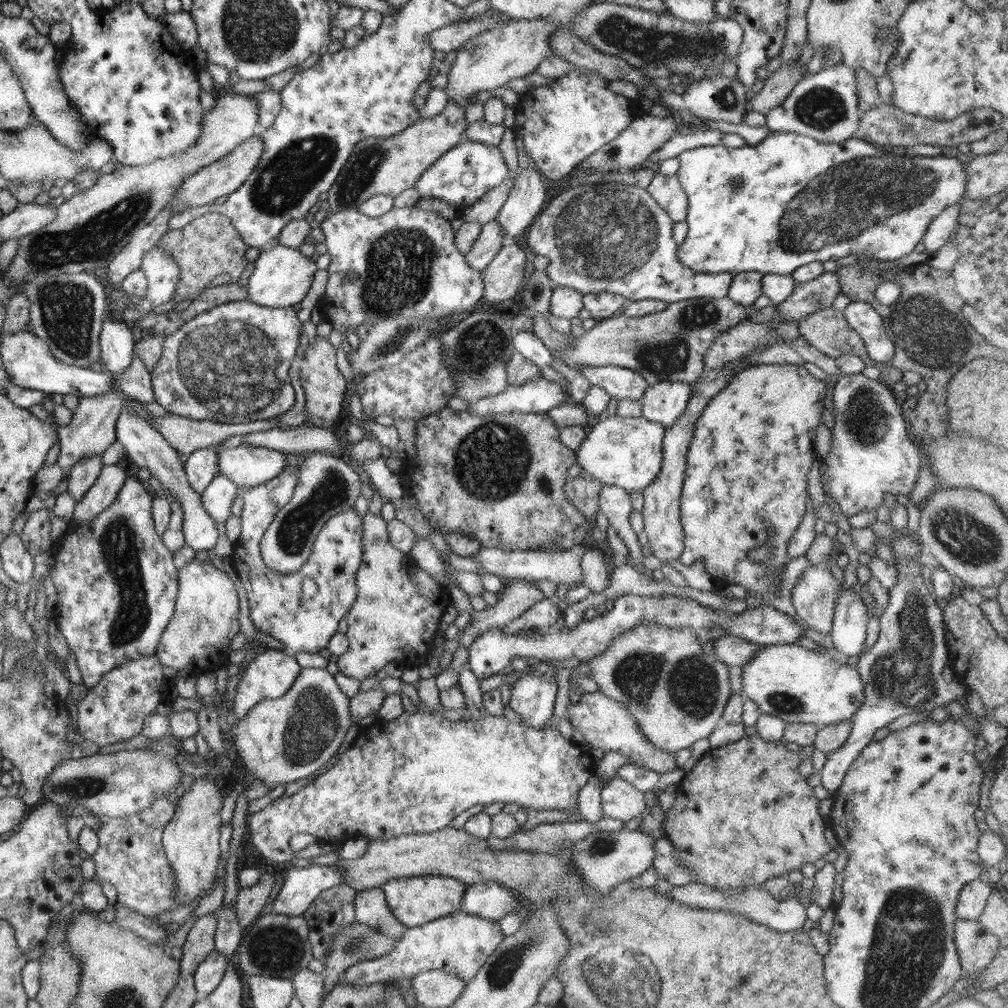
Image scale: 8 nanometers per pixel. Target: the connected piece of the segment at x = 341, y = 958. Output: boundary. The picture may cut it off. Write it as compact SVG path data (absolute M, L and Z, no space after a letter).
M358 922L342 927L331 942L324 976L324 996L338 984L338 978L350 966L365 960L386 956L400 938L386 936L382 931Z

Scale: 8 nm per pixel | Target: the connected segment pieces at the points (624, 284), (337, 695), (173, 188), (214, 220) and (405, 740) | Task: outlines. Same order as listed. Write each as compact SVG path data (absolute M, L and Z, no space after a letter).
M620 182L590 183L558 191L548 205L530 223L526 246L535 254L546 256L550 263L545 272L554 286L573 288L583 296L608 292L630 302L656 300L666 303L682 300L727 296L732 272L710 274L684 266L677 257L678 244L673 239L673 220L645 189Z
M302 667L294 679L294 684L288 688L284 696L277 699L262 699L235 724L230 737L234 741L238 760L246 769L246 774L244 774L244 779L241 779L240 775L235 776L236 784L223 793L222 825L230 824L236 806L236 798L245 790L249 790L254 779L261 780L269 788L274 788L314 774L338 752L340 744L344 742L346 731L352 725L353 716L349 709L349 696L340 690L335 675L328 673L326 668Z
M228 88L220 89L220 96L216 99L216 106L211 111L206 111L201 120L200 138L182 152L176 152L168 158L157 159L150 164L140 166L123 165L114 169L109 174L102 173L95 184L90 188L77 191L70 200L65 200L56 206L56 218L41 228L37 234L30 234L19 239L19 247L8 272L3 277L3 282L8 290L17 290L28 280L32 280L38 273L88 273L94 274L96 268L106 268L110 261L124 248L125 244L134 236L137 230L146 226L165 204L181 189L183 182L201 168L218 160L224 159L236 146L240 146L254 136L259 128L257 98L235 94Z
M206 213L193 218L185 227L168 228L157 242L168 256L171 256L180 271L180 280L174 300L191 300L198 298L211 280L220 274L230 274L232 282L238 282L248 261L244 254L248 250L240 233L232 226L227 216L218 213Z
M416 709L416 712L404 711L394 720L385 721L382 718L370 720L359 729L357 737L353 740L350 748L346 752L339 755L339 759L325 774L314 778L307 786L296 792L288 798L276 799L268 806L261 808L258 812L251 813L250 825L246 827L247 838L255 848L257 854L270 858L276 862L290 861L293 851L290 849L289 840L294 834L305 832L317 836L319 843L331 843L341 845L348 839L355 837L366 837L370 840L390 840L393 836L402 834L422 834L431 833L436 830L442 830L454 823L455 818L470 809L475 804L483 804L488 806L494 802L516 803L524 808L535 808L536 810L565 810L577 806L578 791L584 786L588 779L595 775L596 760L590 751L584 751L581 744L576 744L570 739L566 739L560 735L558 728L537 729L524 723L514 723L501 716L486 715L482 720L468 718L465 721L450 721L444 718L442 714L431 713L430 711L422 711Z

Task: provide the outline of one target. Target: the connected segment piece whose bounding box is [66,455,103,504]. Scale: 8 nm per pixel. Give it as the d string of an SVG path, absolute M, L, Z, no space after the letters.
M96 455L77 460L77 463L71 466L66 492L74 498L76 504L84 500L84 494L96 482L102 467L101 457Z

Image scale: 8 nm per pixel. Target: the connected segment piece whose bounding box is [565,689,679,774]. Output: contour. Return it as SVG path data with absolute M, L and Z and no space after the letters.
M599 689L592 693L584 693L578 703L571 703L565 713L573 728L577 728L584 737L584 742L591 744L592 748L602 748L602 750L621 752L630 758L630 762L656 772L664 774L670 770L678 770L676 765L676 752L664 752L656 748L645 738L639 729L636 719L633 718L625 706L612 700Z

